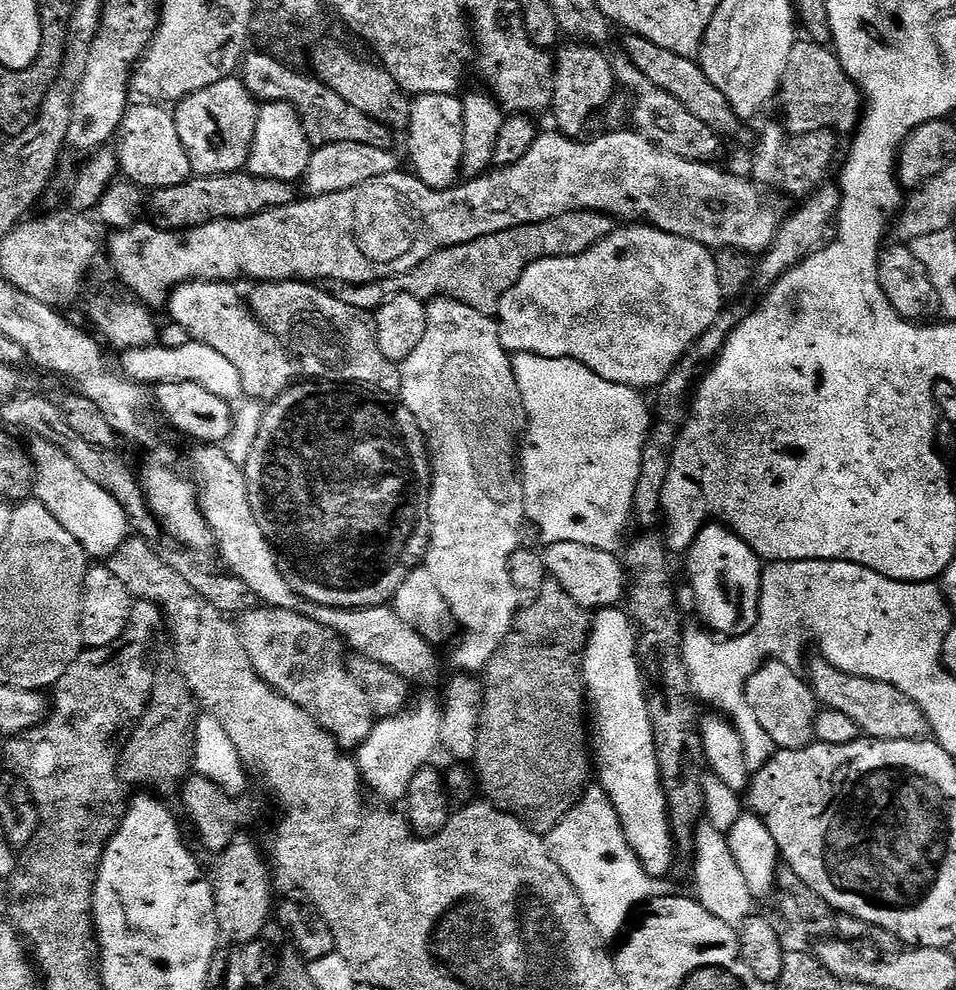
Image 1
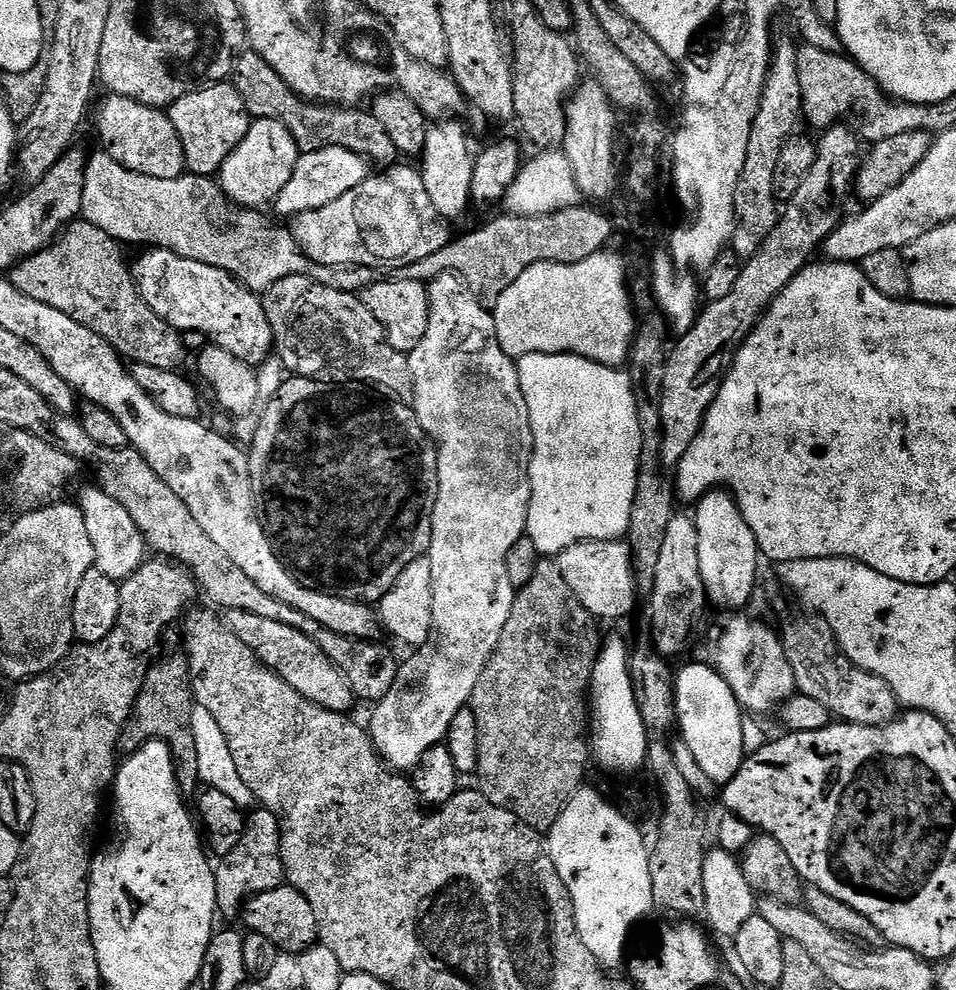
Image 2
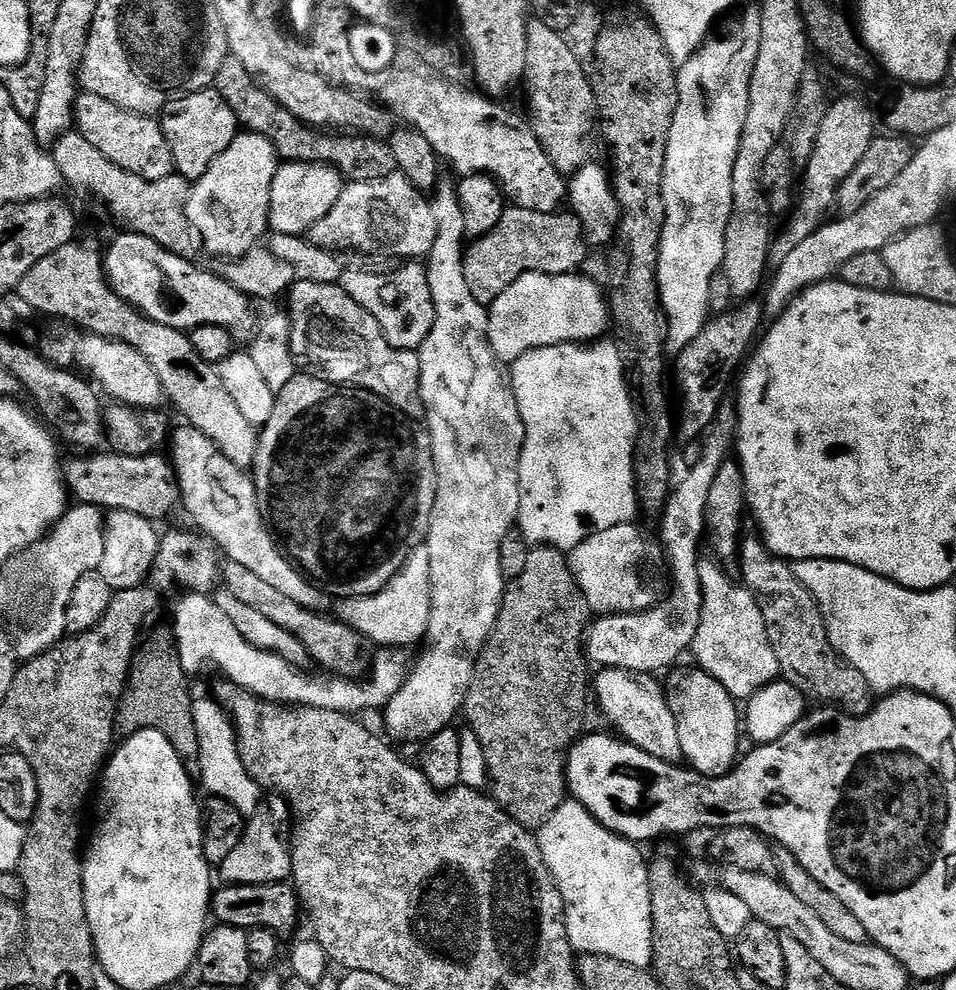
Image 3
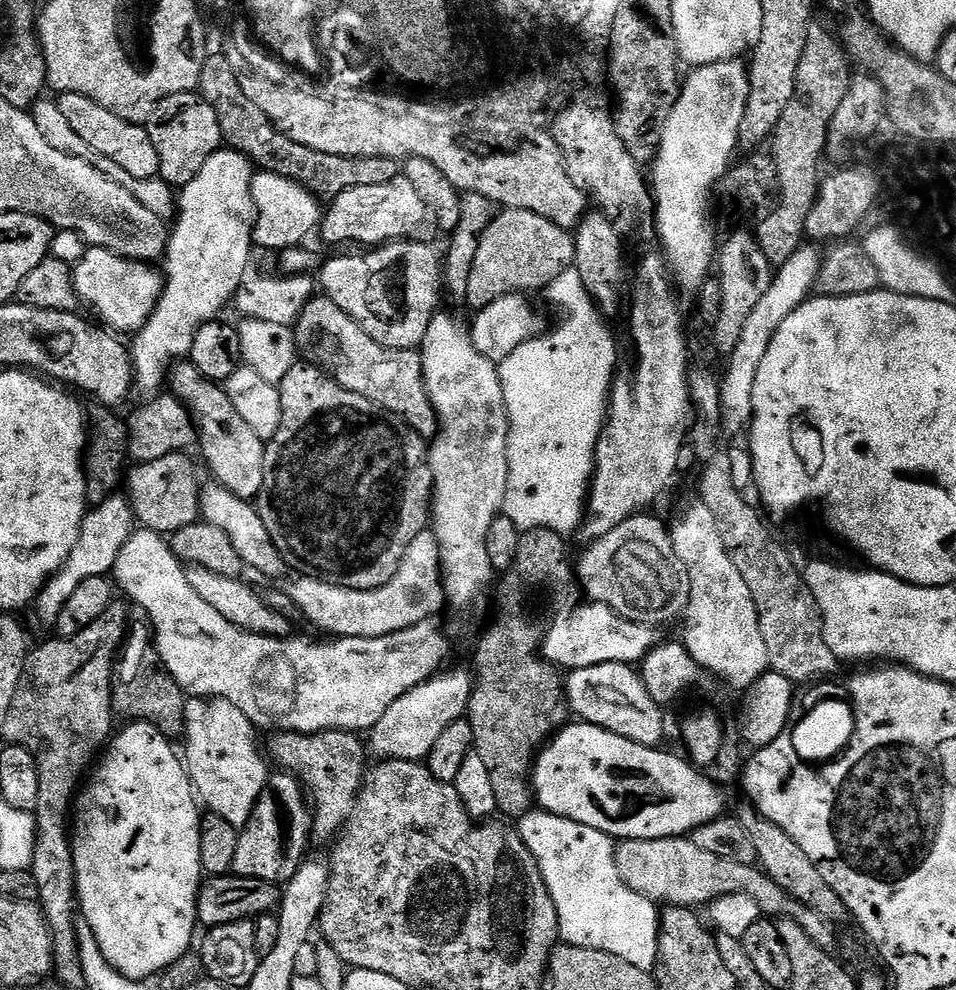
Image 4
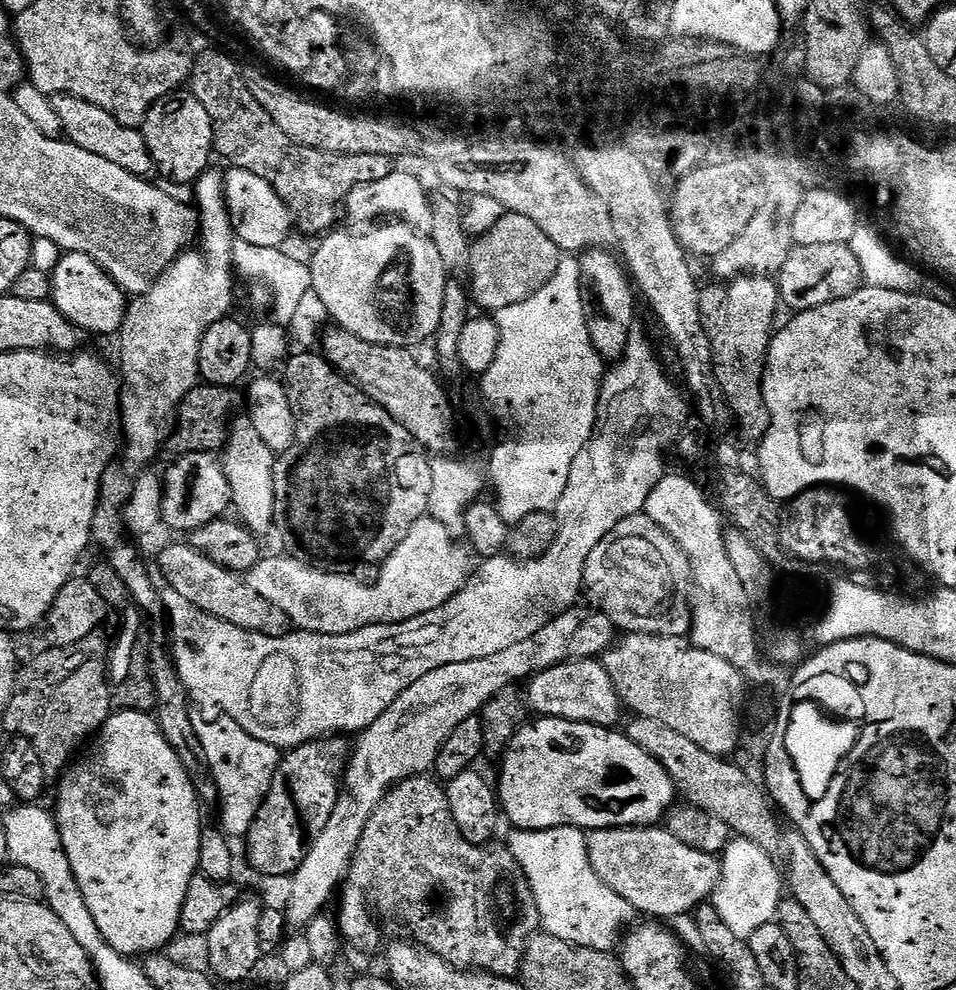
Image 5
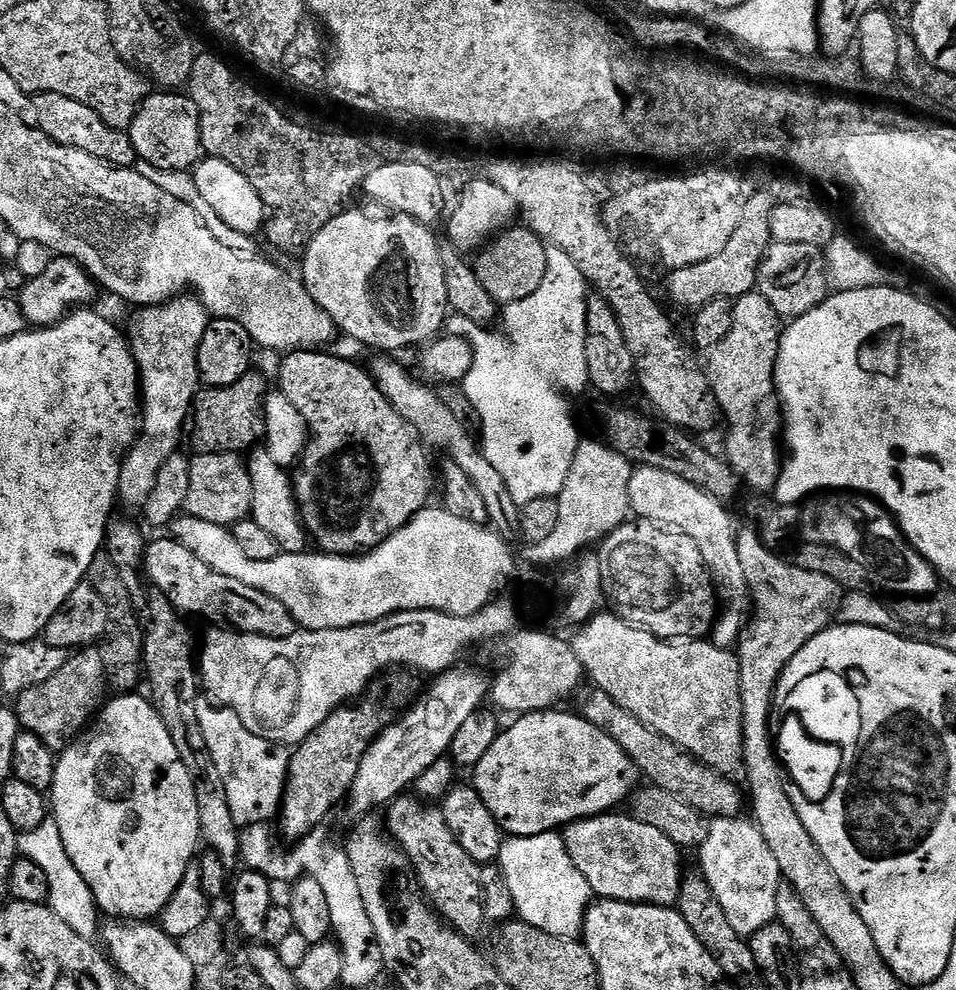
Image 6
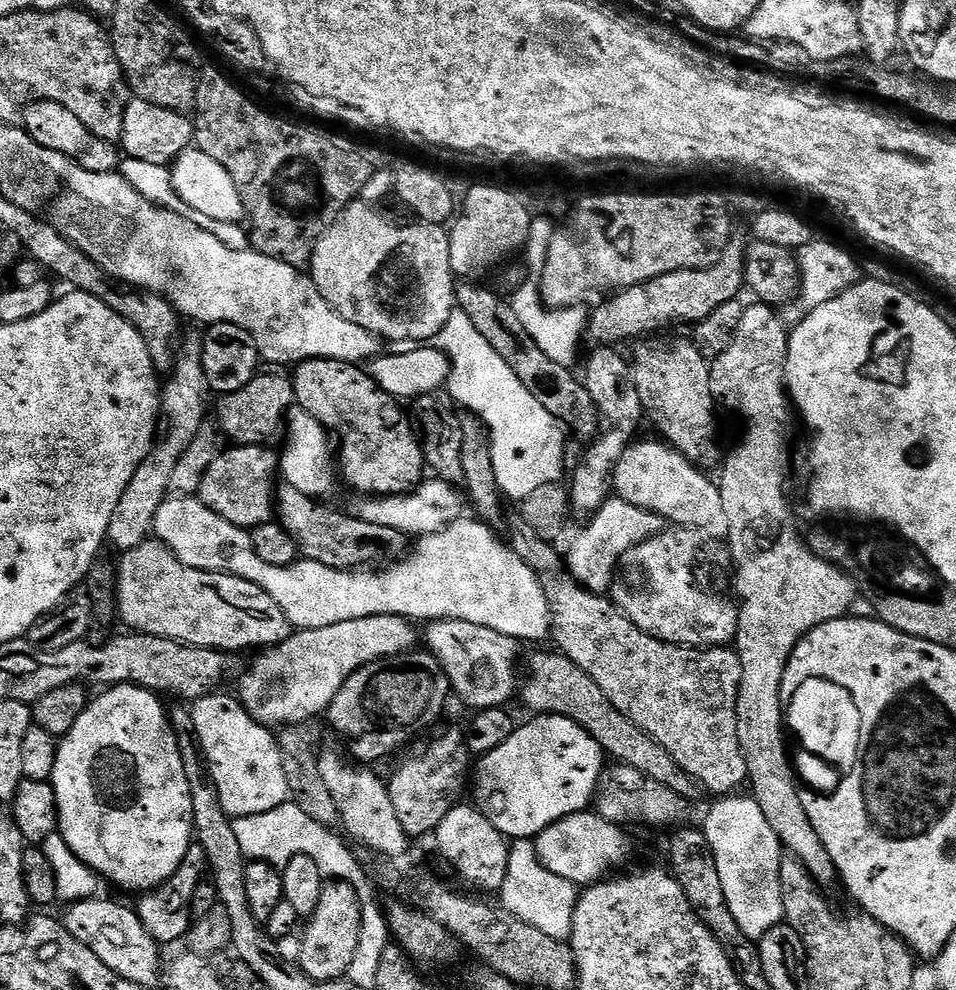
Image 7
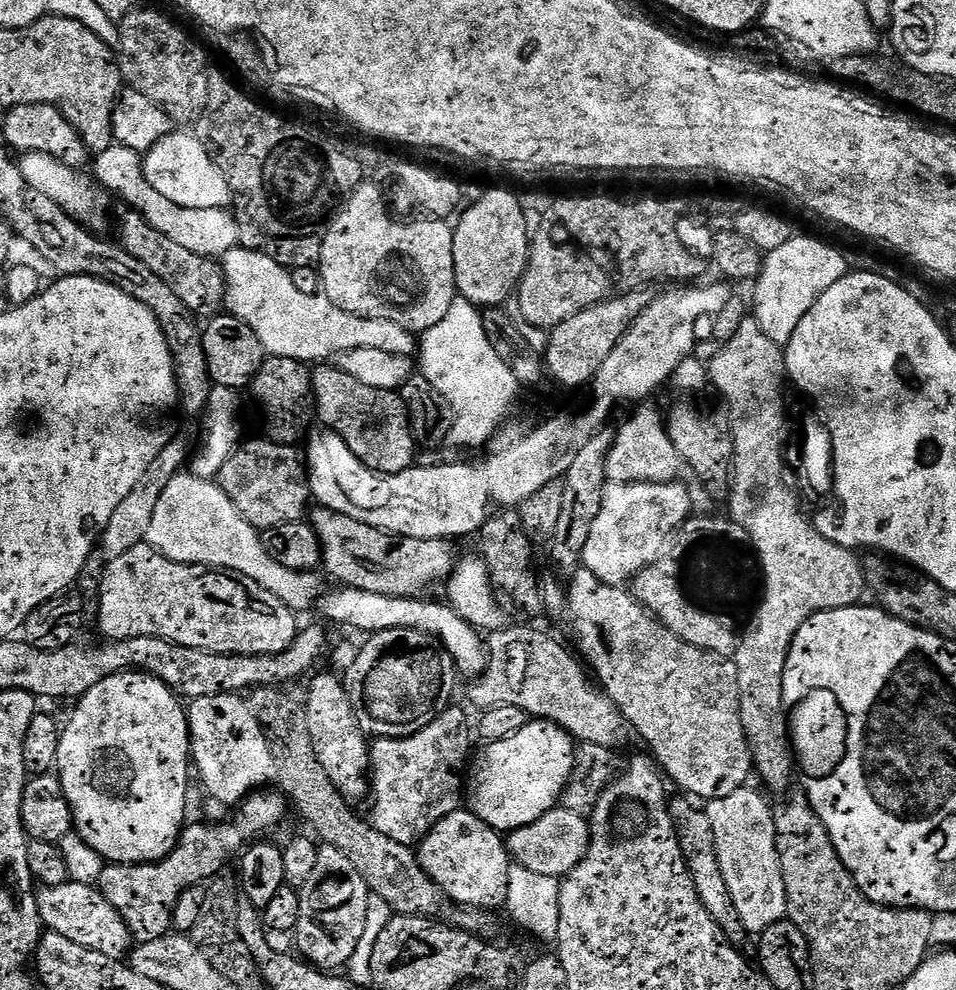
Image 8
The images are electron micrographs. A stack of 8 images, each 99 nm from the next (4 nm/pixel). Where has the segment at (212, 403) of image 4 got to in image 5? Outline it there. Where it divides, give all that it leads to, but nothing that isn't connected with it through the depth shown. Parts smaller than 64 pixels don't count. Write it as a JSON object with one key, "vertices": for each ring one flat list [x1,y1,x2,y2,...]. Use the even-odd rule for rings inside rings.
{"vertices":[[247,414,240,415,233,419,229,427,228,442,222,453,224,473,232,490,232,508,245,528,257,534,268,531,271,533,276,522,274,466,277,453,272,452,271,448,262,442,251,418]]}

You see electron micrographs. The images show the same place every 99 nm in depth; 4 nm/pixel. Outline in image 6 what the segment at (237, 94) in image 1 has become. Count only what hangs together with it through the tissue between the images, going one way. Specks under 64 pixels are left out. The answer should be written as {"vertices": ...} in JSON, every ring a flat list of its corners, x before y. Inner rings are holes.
{"vertices":[[176,90,153,91,142,102,130,125,137,157,162,172,187,172,195,169,202,159,200,122,191,96]]}

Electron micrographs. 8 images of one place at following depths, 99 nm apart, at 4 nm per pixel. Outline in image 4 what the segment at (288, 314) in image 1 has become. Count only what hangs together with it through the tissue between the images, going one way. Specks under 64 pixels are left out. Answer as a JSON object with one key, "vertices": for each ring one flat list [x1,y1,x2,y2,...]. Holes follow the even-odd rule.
{"vertices":[[323,294,309,301,302,310,300,319,295,323,294,329,299,355,307,363,331,374,339,384,346,386,346,390,354,390,354,394,362,394,362,398,374,402,389,416,399,418,409,428,413,428,419,436,435,437,441,422,428,397,419,351,411,348,387,348,374,342,374,338,370,338,370,334,366,334,366,330,362,330,362,326,354,322,350,314,346,314,346,310,336,306]]}

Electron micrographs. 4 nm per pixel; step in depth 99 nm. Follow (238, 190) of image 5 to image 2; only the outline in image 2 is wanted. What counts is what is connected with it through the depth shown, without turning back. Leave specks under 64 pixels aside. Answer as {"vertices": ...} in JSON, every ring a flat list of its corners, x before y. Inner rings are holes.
{"vertices":[[330,146,322,150,305,152,294,166,294,174,290,174,290,182,286,182,286,186,282,186,282,190,274,202,274,208,277,208,284,216,295,218,304,212,318,210,322,206,330,206,330,202,334,202,334,198,342,198,342,194,354,190,354,186,367,180,369,175,369,161,345,148]]}

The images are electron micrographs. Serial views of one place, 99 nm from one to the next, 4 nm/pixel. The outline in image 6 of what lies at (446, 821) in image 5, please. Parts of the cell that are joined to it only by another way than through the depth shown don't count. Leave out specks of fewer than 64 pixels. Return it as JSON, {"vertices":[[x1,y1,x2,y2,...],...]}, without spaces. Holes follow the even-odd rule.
{"vertices":[[405,794,396,797,391,804,387,805,387,812,386,832,388,836,395,840,401,850,407,854,413,868,416,869,416,876,420,880,420,886,424,889,428,903,439,912,444,923,449,924,452,929,464,937,477,938,476,936,490,931,492,927,491,932,497,926,513,919,514,909,510,890,506,886,504,875,500,873,499,867,483,864,470,858,470,854,466,854,466,850,462,850,462,846,458,846,450,826,446,826,443,811,439,807,425,802,415,795]]}

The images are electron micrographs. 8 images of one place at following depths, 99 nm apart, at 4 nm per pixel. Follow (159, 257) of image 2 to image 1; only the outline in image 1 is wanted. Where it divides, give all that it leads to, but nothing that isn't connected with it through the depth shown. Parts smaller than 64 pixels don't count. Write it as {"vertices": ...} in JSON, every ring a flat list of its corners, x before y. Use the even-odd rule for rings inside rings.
{"vertices":[[189,280,187,284,180,284,172,291,172,295,168,297,166,312,172,315,169,316,171,323,186,326,193,341,205,343,206,346,218,350,219,354,227,358,242,378,242,390,247,399,271,402,277,400,287,388,292,387,298,376,298,368,289,349,280,344,278,338,270,336,267,330,256,321,256,316,249,310,245,297,236,287,235,283,223,280]]}

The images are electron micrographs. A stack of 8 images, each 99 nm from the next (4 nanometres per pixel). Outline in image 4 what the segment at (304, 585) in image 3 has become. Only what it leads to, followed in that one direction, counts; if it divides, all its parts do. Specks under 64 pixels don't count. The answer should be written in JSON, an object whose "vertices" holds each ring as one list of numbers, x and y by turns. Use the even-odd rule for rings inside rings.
{"vertices":[[209,482,203,485,200,494,200,515,203,523,218,526,218,530,230,537,234,542,234,550,238,550,238,558,242,558,245,569,257,572,260,576,280,576,286,572,282,554,274,546,270,538,270,530,266,530,262,518,256,513,255,503,238,498,238,494,230,494,226,486]]}

